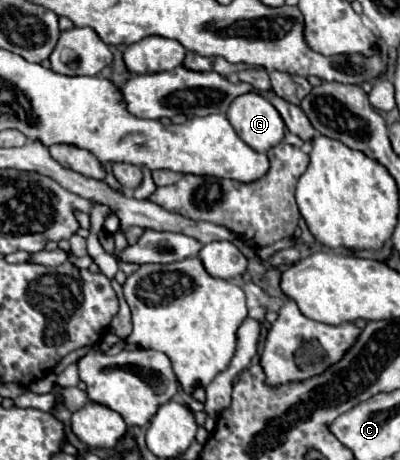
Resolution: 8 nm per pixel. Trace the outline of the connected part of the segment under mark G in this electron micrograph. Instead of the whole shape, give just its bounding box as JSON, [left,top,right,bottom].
[227,92,285,152]

